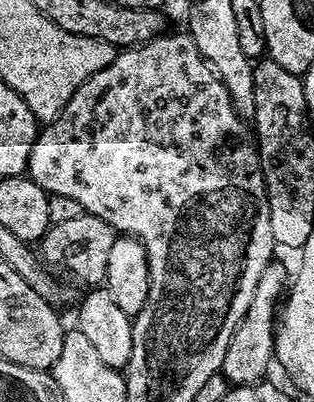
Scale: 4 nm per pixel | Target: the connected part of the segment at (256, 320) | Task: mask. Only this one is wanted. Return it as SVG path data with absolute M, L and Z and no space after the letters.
M280 260L268 262L259 276L259 282L255 284L255 296L251 296L251 304L247 304L247 312L243 312L243 320L233 330L231 344L227 344L227 352L223 356L223 364L219 373L225 377L233 386L253 386L266 377L265 374L275 362L273 353L273 340L275 337L275 325L279 320L279 303L287 290L287 283L290 281L291 274L285 271L285 266Z

